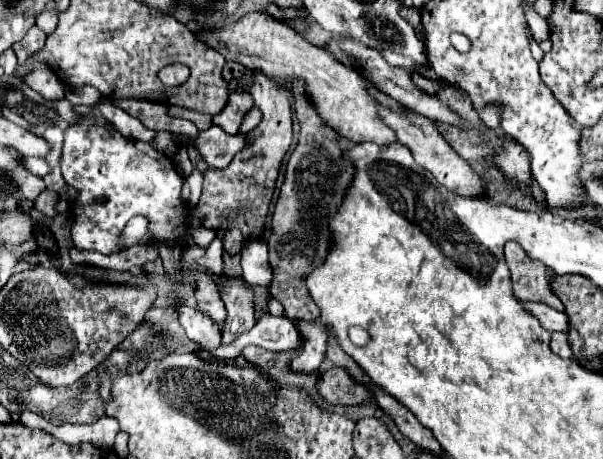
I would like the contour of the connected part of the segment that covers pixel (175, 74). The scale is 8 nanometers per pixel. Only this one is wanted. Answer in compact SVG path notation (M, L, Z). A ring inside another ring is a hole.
M174 63L174 65L168 65L168 67L162 67L158 71L158 79L168 85L168 87L176 87L176 85L182 85L186 83L186 79L190 77L190 69L182 63Z

